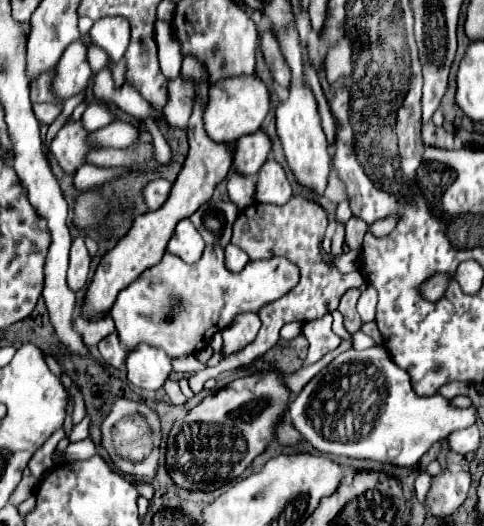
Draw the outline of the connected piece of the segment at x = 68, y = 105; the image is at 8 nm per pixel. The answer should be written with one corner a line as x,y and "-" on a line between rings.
87,88
79,95
66,100
63,103
63,110
59,115
59,118
53,122
48,128
46,134
46,144
45,150
48,152
49,144
51,140
56,136
57,132
66,124
69,116
72,114
73,110
84,100

